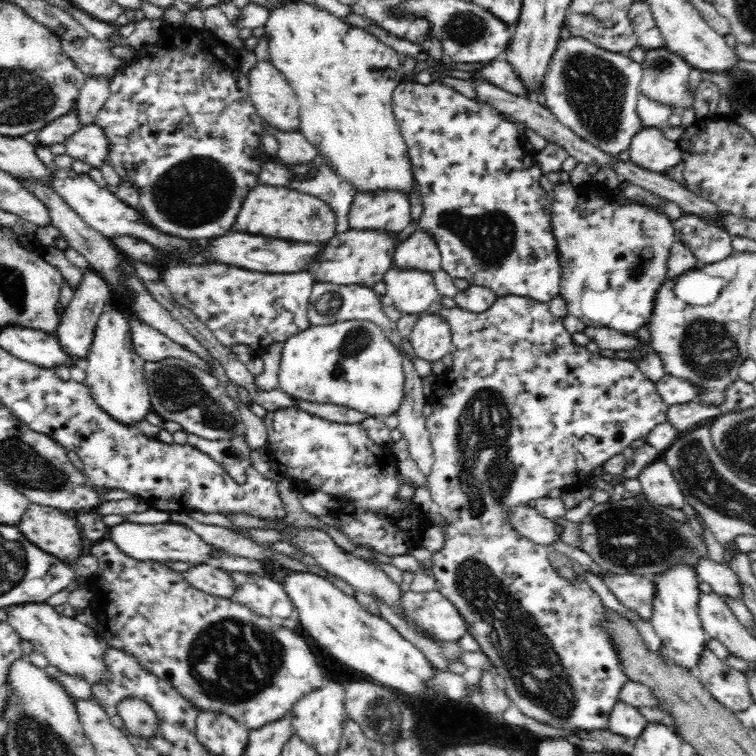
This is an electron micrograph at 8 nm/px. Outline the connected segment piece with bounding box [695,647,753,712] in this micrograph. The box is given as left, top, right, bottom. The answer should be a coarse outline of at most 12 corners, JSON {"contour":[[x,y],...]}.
{"contour":[[710,648],[695,672],[712,696],[731,711],[753,703],[743,672]]}

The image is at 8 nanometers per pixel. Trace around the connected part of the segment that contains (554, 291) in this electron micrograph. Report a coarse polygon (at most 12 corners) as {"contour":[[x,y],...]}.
{"contour":[[394,89],[441,268],[546,303],[562,271],[522,130]]}

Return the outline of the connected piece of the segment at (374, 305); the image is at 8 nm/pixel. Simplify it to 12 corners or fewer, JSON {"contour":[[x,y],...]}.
{"contour":[[320,282],[307,317],[314,326],[374,322],[395,347],[396,323],[368,287]]}

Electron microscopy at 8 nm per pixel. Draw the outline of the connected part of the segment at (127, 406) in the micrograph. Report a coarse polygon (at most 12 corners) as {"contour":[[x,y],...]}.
{"contour":[[127,307],[98,317],[83,382],[134,427],[152,404]]}

